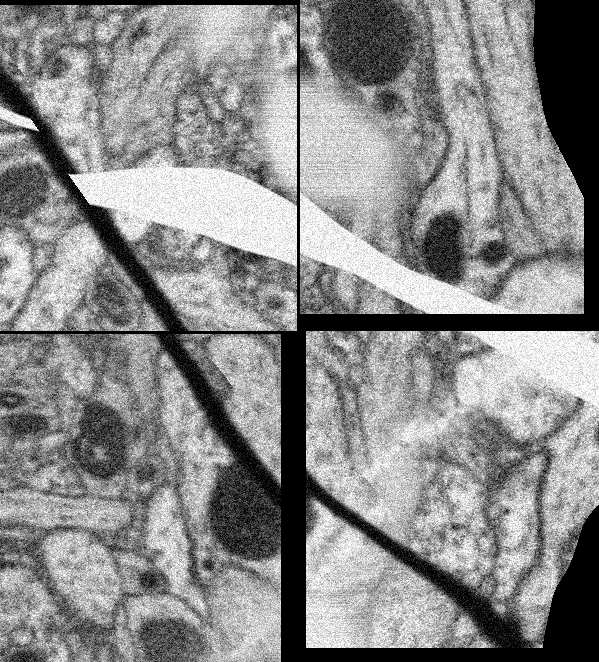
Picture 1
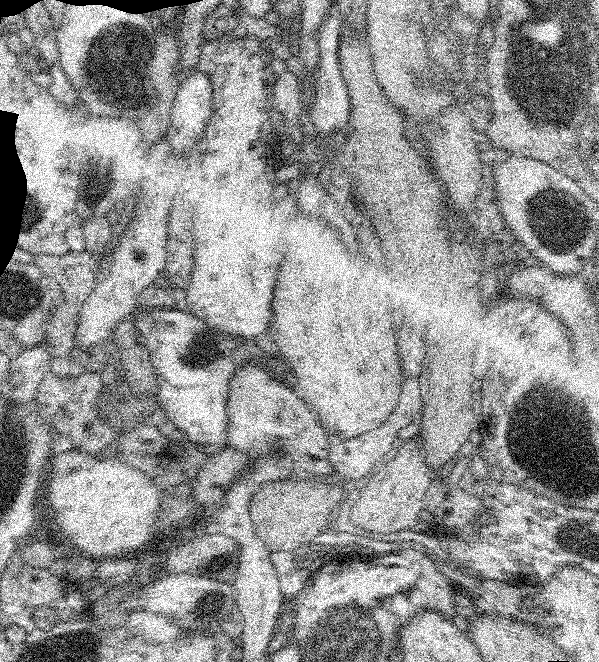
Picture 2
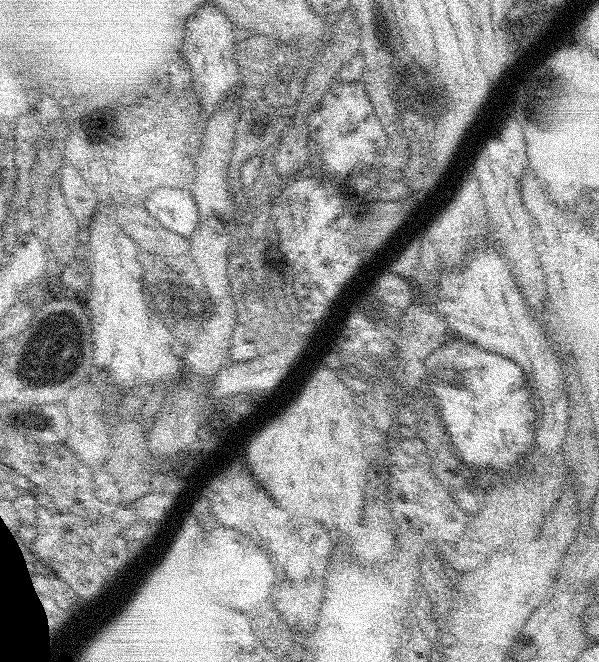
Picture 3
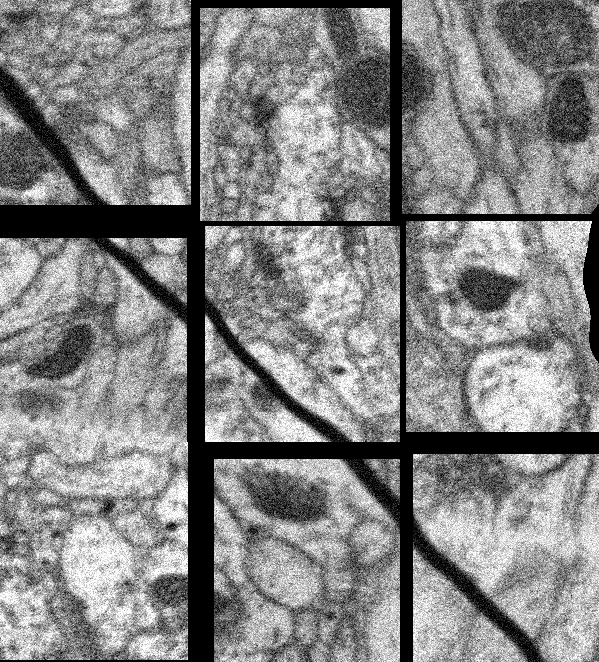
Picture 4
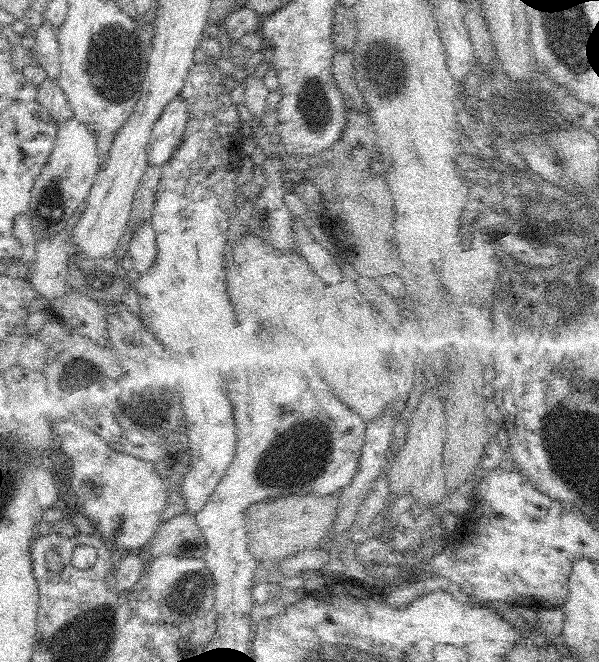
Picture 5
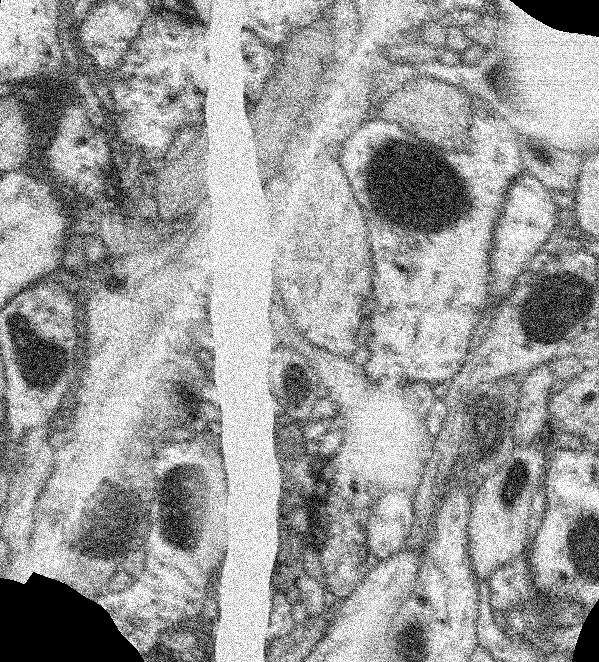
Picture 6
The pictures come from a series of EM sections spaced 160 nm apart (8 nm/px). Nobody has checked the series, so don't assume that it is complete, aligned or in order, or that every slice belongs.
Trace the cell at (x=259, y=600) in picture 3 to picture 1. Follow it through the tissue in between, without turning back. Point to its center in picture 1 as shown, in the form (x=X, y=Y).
(x=243, y=609)

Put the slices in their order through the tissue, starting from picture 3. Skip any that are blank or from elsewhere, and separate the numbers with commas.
3, 4, 1, 6, 5, 2

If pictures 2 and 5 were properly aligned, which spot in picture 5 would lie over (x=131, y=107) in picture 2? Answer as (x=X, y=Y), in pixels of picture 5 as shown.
(x=121, y=99)

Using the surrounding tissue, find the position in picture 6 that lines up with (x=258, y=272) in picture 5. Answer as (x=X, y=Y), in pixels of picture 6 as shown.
(x=322, y=361)

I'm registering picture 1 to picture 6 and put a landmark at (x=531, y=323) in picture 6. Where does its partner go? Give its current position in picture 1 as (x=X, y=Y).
(x=110, y=408)

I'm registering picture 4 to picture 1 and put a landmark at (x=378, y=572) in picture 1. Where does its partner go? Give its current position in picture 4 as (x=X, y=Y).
(x=389, y=565)

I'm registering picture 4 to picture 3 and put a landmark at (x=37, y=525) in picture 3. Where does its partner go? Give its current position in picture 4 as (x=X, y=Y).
(x=13, y=494)

